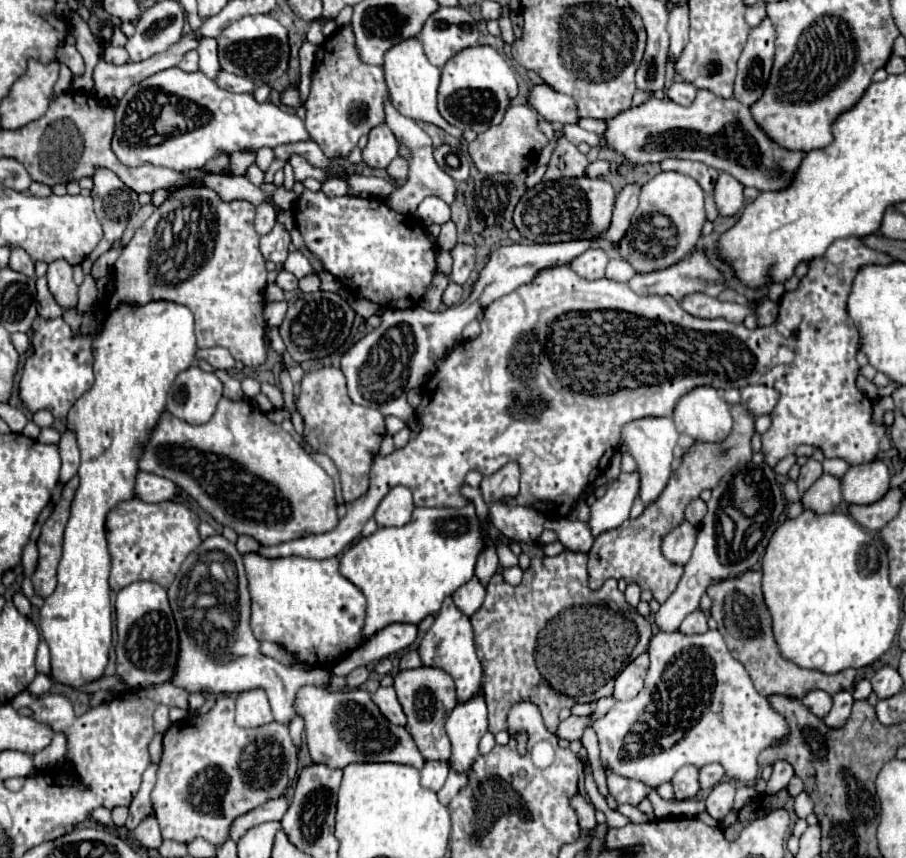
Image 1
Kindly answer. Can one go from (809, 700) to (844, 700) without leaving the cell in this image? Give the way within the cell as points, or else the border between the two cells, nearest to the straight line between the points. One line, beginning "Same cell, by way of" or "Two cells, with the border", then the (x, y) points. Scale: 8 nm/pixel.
Two cells, with the border (823, 720), (828, 716), (828, 713), (830, 713), (830, 709), (832, 708), (832, 696)

